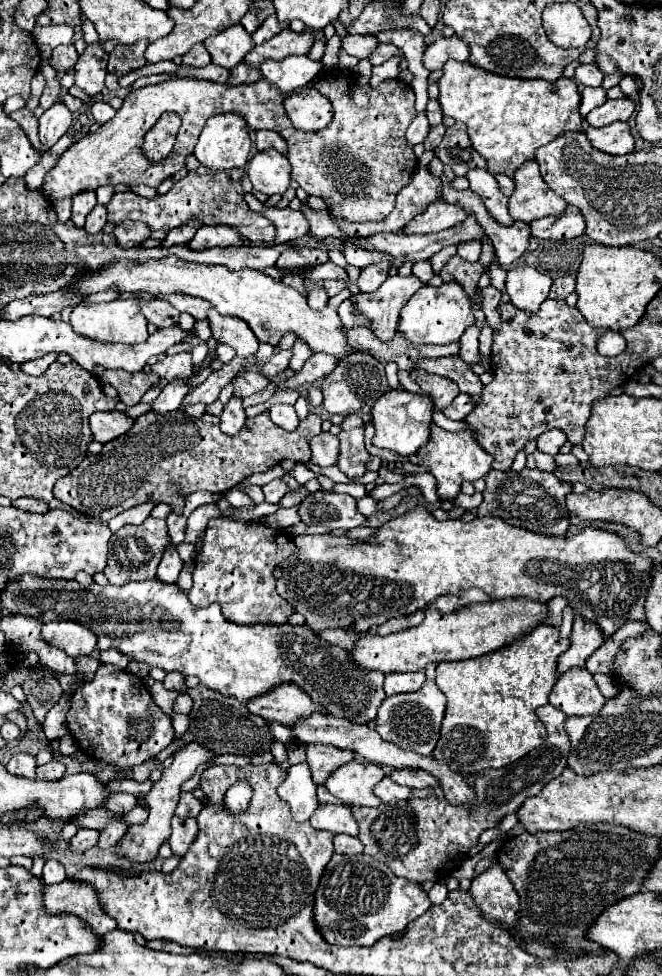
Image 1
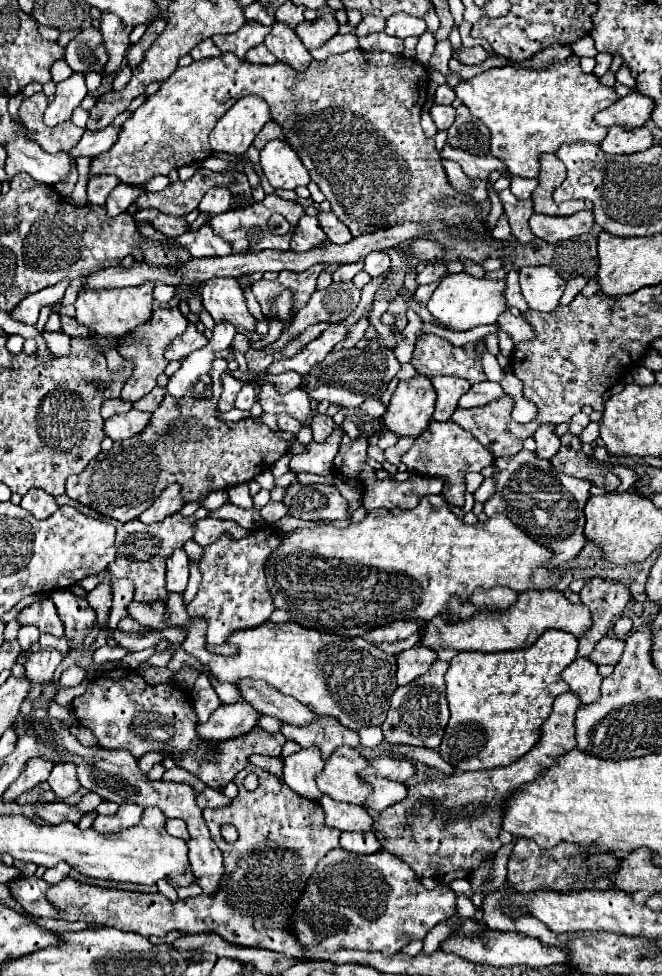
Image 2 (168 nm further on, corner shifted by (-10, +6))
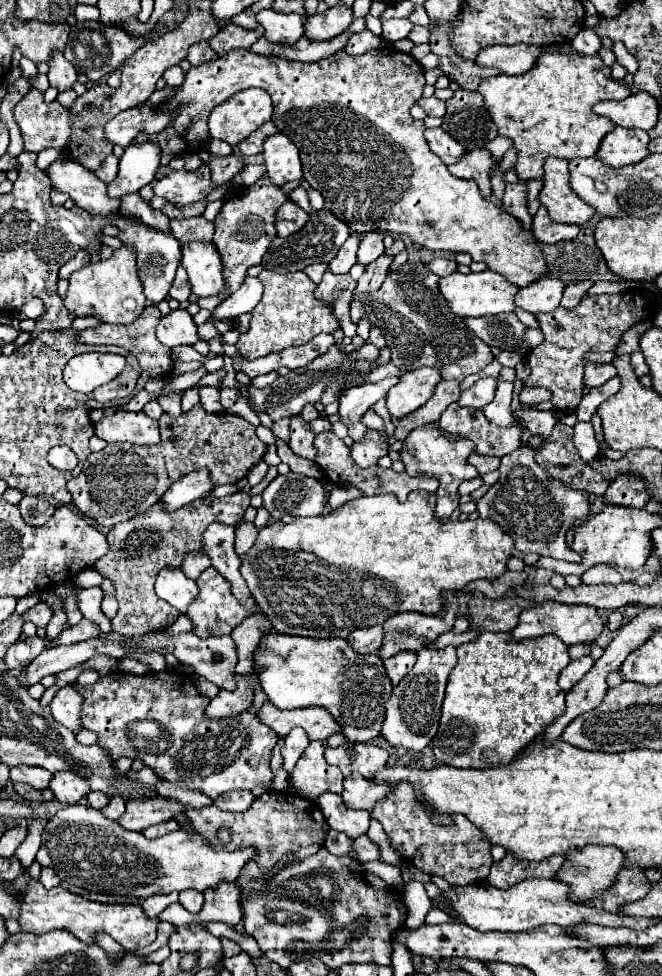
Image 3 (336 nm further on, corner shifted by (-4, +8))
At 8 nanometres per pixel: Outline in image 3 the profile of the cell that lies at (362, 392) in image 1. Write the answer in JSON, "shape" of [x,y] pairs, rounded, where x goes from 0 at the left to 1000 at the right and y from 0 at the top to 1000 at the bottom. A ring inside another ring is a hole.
{"shape":[[[553,351],[544,360],[532,360],[526,364],[514,362],[508,353],[498,356],[498,360],[480,368],[474,368],[474,372],[468,372],[465,376],[459,378],[444,378],[438,380],[435,384],[429,386],[420,386],[411,394],[399,397],[399,399],[387,399],[387,397],[378,397],[375,403],[378,403],[378,411],[381,411],[381,417],[387,421],[399,421],[408,425],[411,431],[420,431],[426,427],[438,427],[438,425],[450,425],[456,421],[456,417],[462,413],[480,413],[483,411],[483,405],[486,401],[498,394],[498,390],[514,390],[520,392],[523,388],[529,390],[544,390],[553,382],[562,380],[562,370],[571,368],[571,358],[562,353],[562,351]]]}

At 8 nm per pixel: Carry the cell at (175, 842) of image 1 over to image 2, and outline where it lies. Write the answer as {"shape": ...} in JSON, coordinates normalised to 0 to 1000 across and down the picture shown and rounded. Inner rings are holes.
{"shape":[[[254,839],[251,849],[254,849],[254,853],[260,858],[269,858],[269,860],[275,860],[281,864],[287,862],[287,853],[284,853],[284,847],[278,845],[278,841],[272,841],[272,839]]]}

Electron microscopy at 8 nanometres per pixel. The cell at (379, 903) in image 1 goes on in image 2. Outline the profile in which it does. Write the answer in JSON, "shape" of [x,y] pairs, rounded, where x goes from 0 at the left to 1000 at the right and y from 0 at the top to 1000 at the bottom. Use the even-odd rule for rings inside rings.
{"shape":[[[511,868],[502,870],[477,888],[477,894],[468,899],[459,917],[447,927],[447,940],[441,940],[447,948],[447,956],[453,956],[453,964],[459,964],[462,972],[477,974],[502,974],[508,970],[529,970],[547,974],[577,974],[583,978],[601,976],[622,964],[640,964],[644,956],[665,944],[677,942],[689,933],[689,917],[677,907],[662,907],[647,913],[631,897],[610,884],[604,878],[574,870],[562,876],[526,874]]]}

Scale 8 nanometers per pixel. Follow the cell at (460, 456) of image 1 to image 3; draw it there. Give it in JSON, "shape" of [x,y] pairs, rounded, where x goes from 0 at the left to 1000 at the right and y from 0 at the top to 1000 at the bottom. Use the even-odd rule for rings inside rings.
{"shape":[[[656,433],[619,442],[619,446],[610,452],[604,468],[613,476],[613,485],[616,487],[647,487],[647,489],[656,489],[665,493],[665,499],[659,503],[662,513],[659,513],[659,522],[656,522],[656,528],[665,534],[677,532],[683,528],[683,524],[692,522],[692,515],[695,515],[692,499],[695,499],[695,495],[701,491],[722,489],[722,483],[704,474],[710,464],[716,464],[716,454],[710,450],[686,450],[686,448],[668,444],[668,440],[659,438]]]}

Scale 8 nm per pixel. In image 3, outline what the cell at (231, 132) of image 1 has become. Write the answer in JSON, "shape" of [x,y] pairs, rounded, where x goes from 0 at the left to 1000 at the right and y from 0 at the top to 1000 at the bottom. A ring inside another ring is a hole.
{"shape":[[[369,91],[320,112],[317,140],[360,149],[411,120],[411,101],[396,91]]]}

